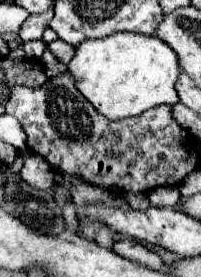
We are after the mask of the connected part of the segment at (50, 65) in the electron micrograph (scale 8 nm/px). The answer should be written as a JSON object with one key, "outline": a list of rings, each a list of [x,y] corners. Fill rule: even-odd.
{"outline":[[[47,49],[45,51],[45,55],[43,55],[43,69],[45,69],[45,73],[47,73],[47,77],[55,77],[55,75],[61,75],[61,73],[65,73],[67,69],[65,69],[65,65],[61,63],[61,61],[57,61],[53,55],[51,55],[51,51]]]}

